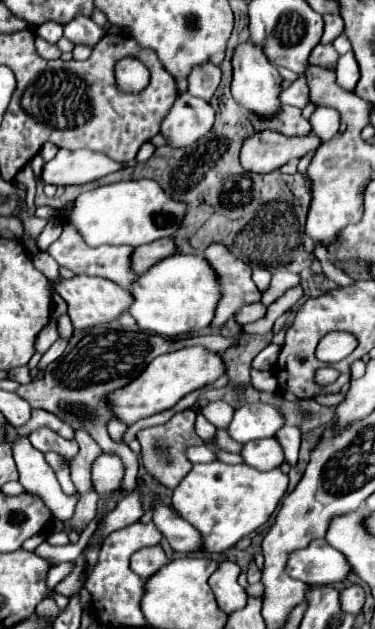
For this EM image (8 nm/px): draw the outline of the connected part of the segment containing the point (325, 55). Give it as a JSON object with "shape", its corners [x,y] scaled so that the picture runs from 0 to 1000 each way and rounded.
{"shape":[[[848,68],[848,72],[832,78],[827,94],[821,94],[827,103],[848,103],[848,107],[880,110],[880,113],[896,110],[896,97],[901,97],[896,78],[891,78],[885,72],[859,72],[859,68]]]}

